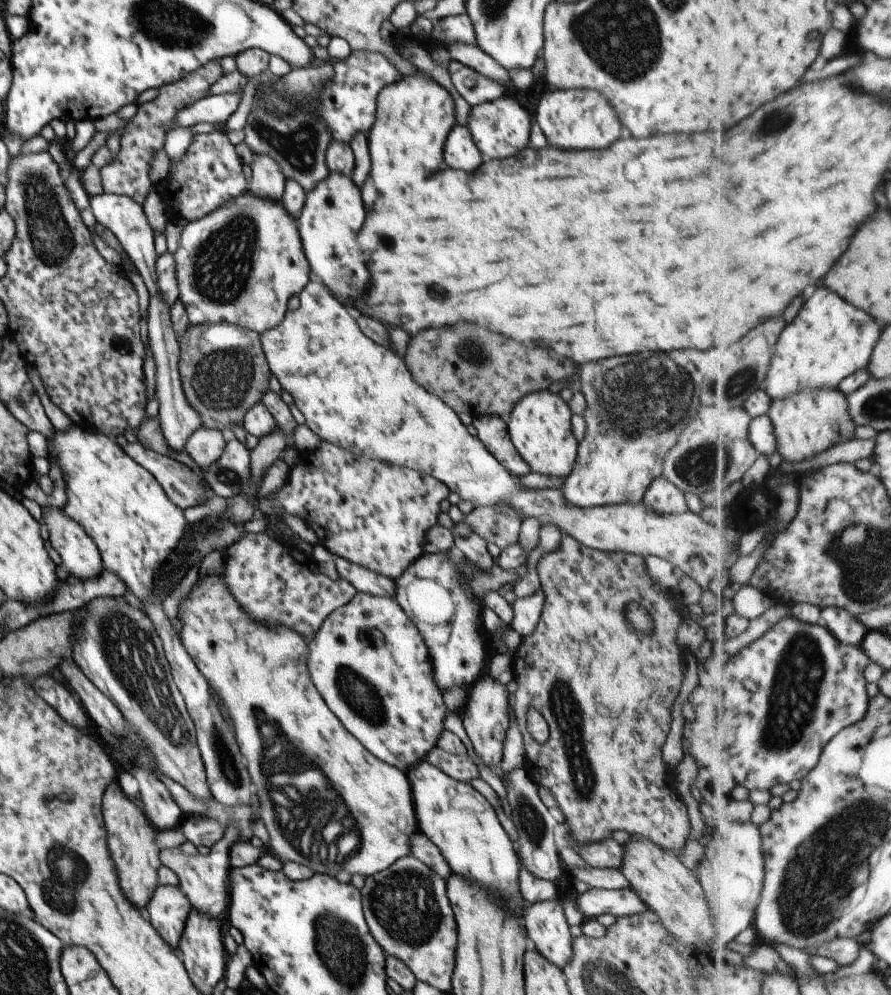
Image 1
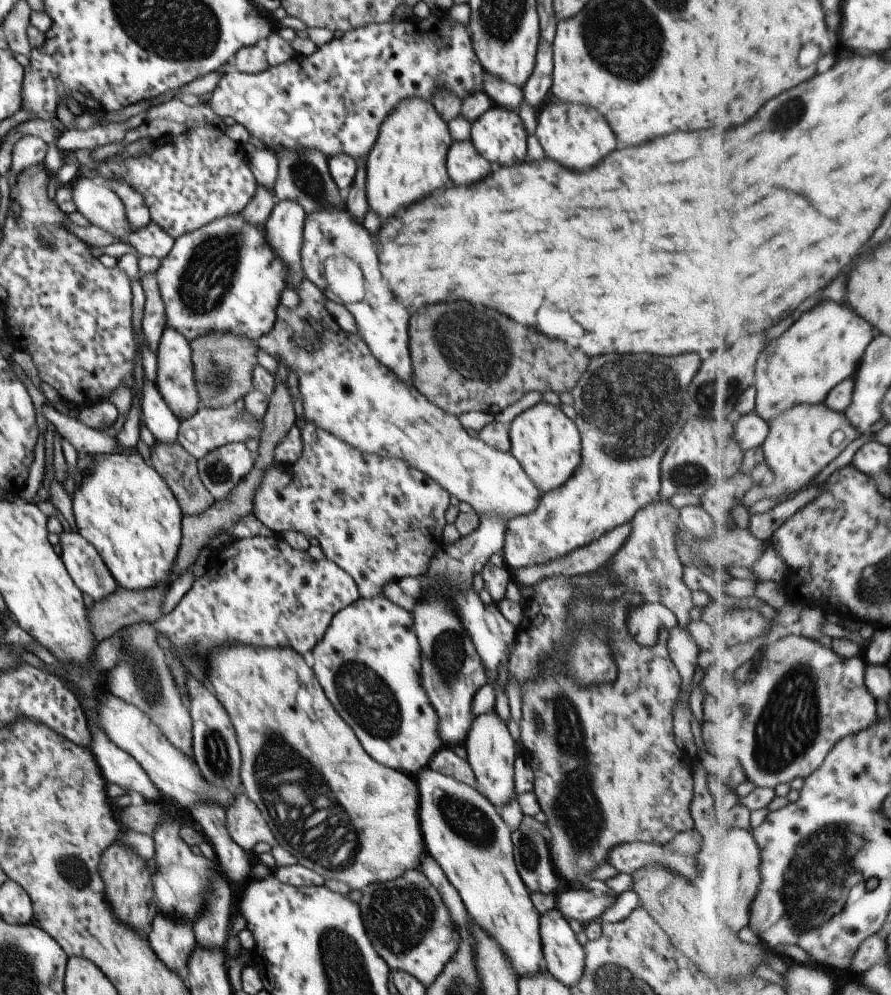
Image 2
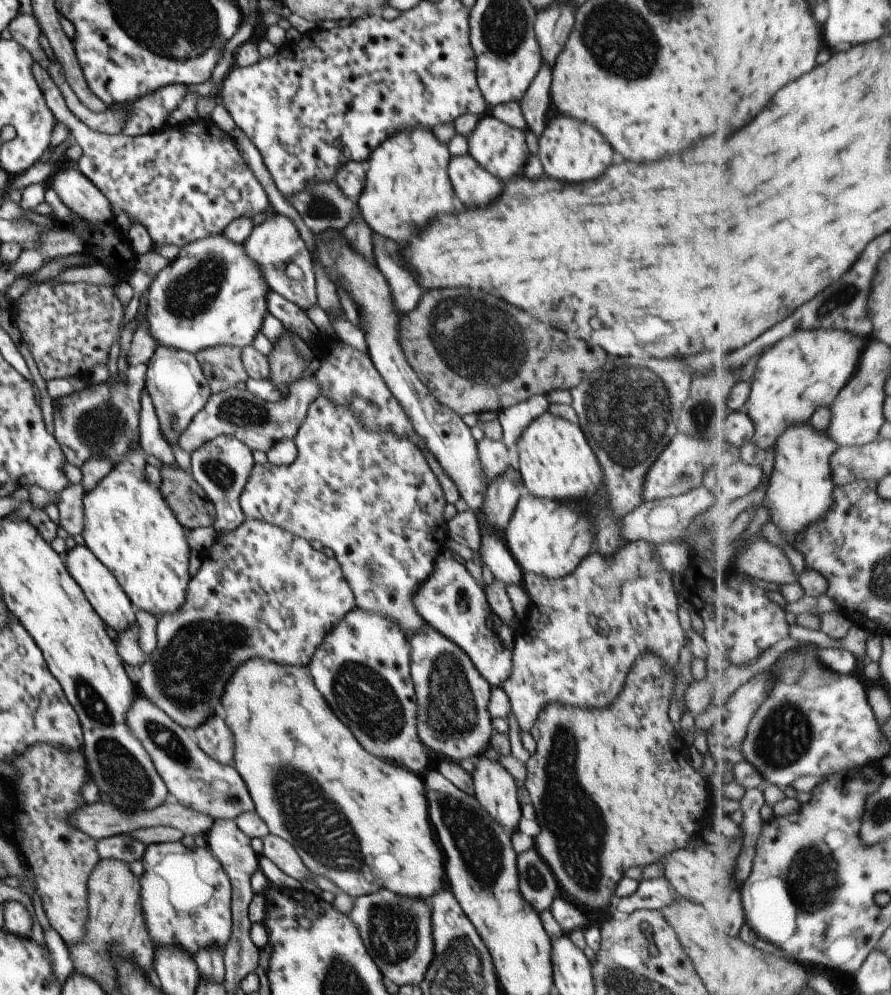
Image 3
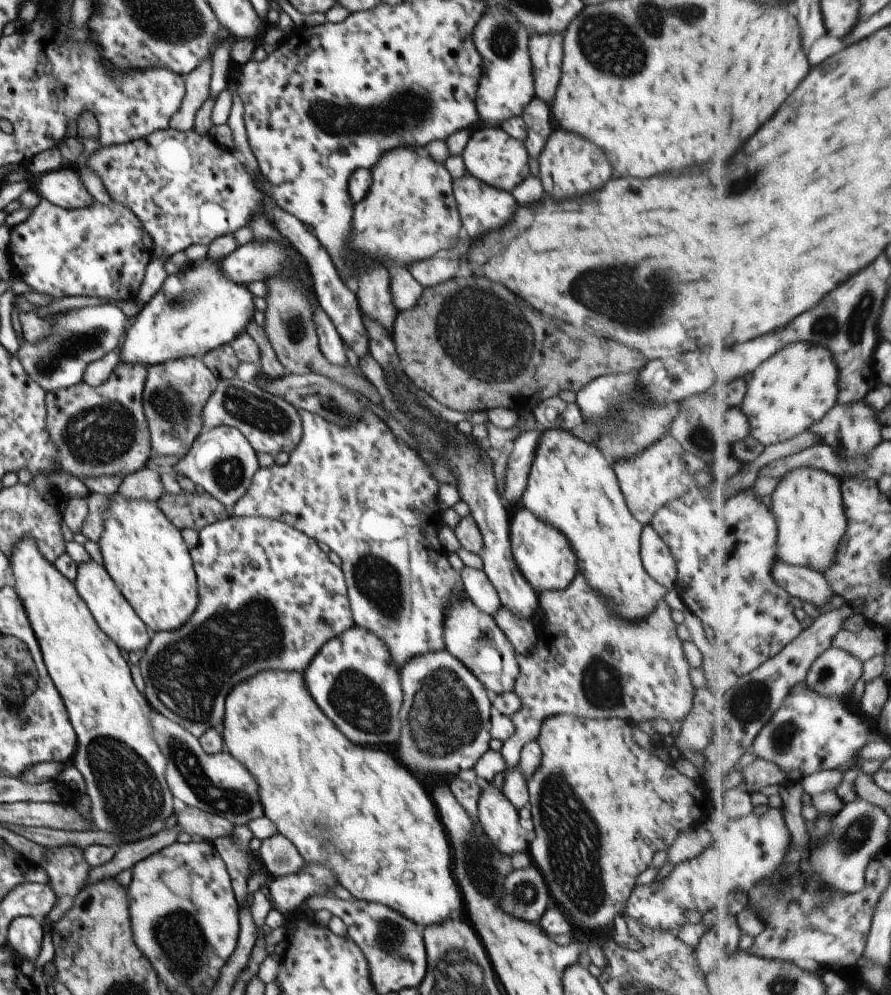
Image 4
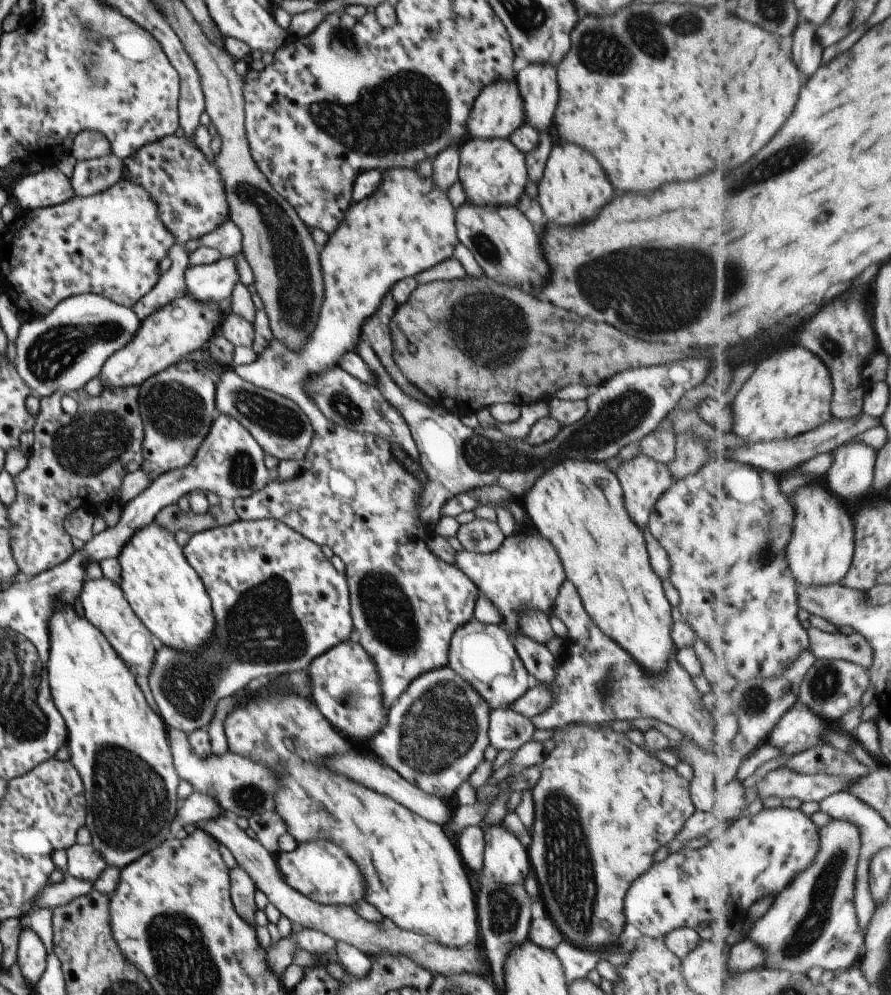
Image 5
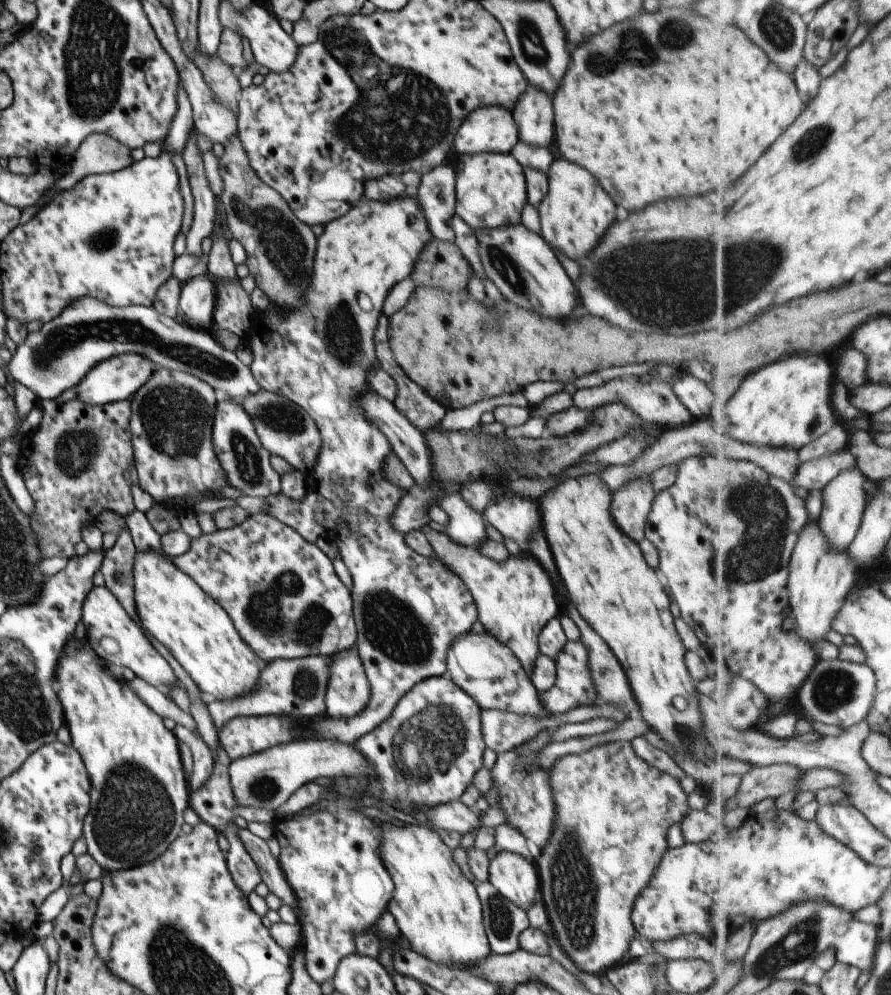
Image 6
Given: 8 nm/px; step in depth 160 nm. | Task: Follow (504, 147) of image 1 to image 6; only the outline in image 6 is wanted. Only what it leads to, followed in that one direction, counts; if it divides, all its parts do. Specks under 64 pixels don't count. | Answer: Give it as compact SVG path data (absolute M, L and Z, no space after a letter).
M478 152L470 155L459 155L454 167L454 214L459 216L471 230L490 229L503 225L519 223L521 208L525 204L526 184L522 166L511 156L511 153Z

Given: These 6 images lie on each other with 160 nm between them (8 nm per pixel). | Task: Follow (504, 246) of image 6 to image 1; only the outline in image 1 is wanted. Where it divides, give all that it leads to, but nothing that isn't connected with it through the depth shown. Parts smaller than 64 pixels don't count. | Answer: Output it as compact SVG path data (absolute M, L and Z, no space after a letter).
M454 124L445 137L443 145L443 162L449 168L473 172L481 164L481 153L475 146L468 128Z

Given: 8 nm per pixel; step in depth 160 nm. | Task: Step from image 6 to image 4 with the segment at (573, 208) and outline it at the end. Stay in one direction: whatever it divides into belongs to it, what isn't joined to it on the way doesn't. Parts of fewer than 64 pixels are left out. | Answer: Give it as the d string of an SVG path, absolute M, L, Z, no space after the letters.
M551 131L543 148L539 151L538 179L543 184L543 190L555 200L563 200L563 198L569 198L575 194L583 194L583 192L601 188L609 180L609 176L611 176L611 166L609 166L605 154L595 144L591 144L589 140L585 140L573 132Z

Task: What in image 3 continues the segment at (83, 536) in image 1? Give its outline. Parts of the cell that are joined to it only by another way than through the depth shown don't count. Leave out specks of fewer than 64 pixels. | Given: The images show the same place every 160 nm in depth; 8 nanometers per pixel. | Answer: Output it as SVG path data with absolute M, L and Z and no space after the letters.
M76 544L71 549L65 550L62 554L63 564L71 578L79 585L83 591L83 596L97 613L97 616L116 633L122 632L131 623L135 623L135 608L130 604L130 600L125 596L123 589L117 584L113 575L93 556L93 553L85 544Z

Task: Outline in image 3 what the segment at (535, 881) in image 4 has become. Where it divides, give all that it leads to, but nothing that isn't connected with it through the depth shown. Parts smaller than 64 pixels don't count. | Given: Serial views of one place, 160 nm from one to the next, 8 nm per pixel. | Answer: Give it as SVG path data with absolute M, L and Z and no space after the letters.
M534 846L516 855L516 871L523 900L538 914L548 909L555 896L560 893L559 886Z

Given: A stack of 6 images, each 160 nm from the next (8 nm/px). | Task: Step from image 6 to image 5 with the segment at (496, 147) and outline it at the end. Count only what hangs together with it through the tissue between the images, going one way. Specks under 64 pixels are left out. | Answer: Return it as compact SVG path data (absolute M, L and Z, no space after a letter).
M497 80L487 84L479 96L473 101L469 116L467 116L467 139L471 140L507 140L524 122L525 112L515 80Z

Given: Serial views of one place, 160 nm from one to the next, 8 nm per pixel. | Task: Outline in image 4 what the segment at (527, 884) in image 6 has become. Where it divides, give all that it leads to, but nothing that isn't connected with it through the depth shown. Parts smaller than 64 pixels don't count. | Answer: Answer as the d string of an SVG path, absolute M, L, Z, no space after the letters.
M484 783L485 786L480 790L476 808L477 820L481 830L491 839L500 855L510 858L509 855L515 854L515 852L527 852L529 842L525 839L525 830L517 821L519 820L518 811L515 810L509 799L493 783Z

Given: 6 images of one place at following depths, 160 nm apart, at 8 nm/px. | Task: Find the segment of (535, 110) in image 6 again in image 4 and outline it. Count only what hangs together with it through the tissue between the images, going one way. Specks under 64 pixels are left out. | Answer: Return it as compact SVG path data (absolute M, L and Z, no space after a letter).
M533 33L528 37L528 55L532 66L534 96L549 106L560 77L562 34Z

